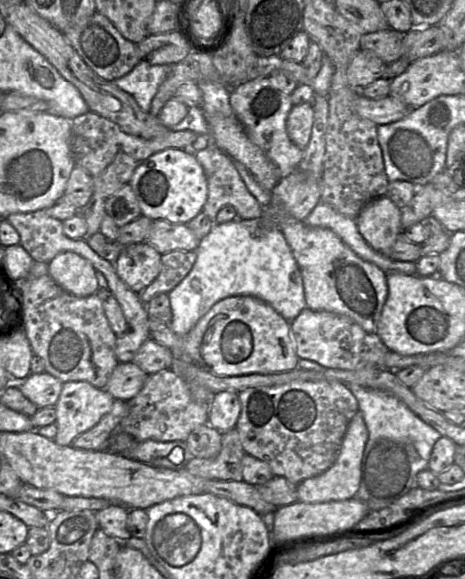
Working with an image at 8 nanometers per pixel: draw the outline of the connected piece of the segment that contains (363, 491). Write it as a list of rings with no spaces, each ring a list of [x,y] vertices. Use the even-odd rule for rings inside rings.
[[[355,384],[345,385],[357,399],[369,432],[362,458],[360,487],[355,497],[366,502],[370,511],[376,511],[417,486],[416,475],[428,468],[433,446],[442,435],[393,394]]]

